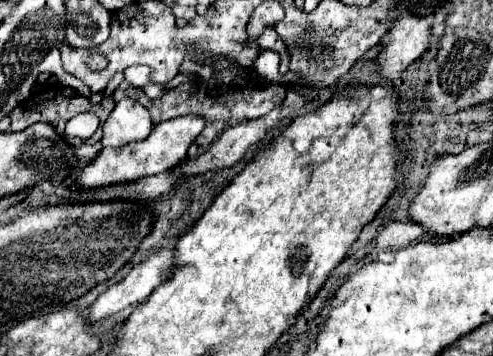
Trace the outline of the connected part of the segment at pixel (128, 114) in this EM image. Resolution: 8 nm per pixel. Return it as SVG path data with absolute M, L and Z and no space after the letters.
M132 98L120 100L104 122L102 146L120 148L130 142L144 140L152 132L150 112Z

